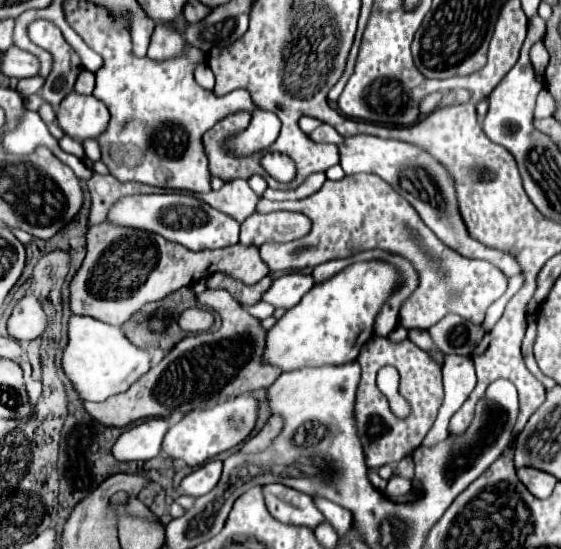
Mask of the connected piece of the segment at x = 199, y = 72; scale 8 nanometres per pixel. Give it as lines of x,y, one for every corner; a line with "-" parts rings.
198,65
196,71
194,71
194,77
196,77
196,83
204,89
212,89
214,87
214,73
210,71
208,65

